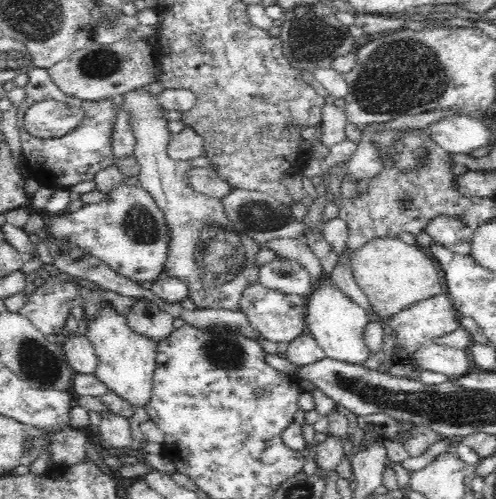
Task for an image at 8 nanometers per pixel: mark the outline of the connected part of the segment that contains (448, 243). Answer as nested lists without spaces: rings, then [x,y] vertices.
[[[433,218],[424,232],[433,241],[459,255],[469,255],[474,231],[455,218]]]

